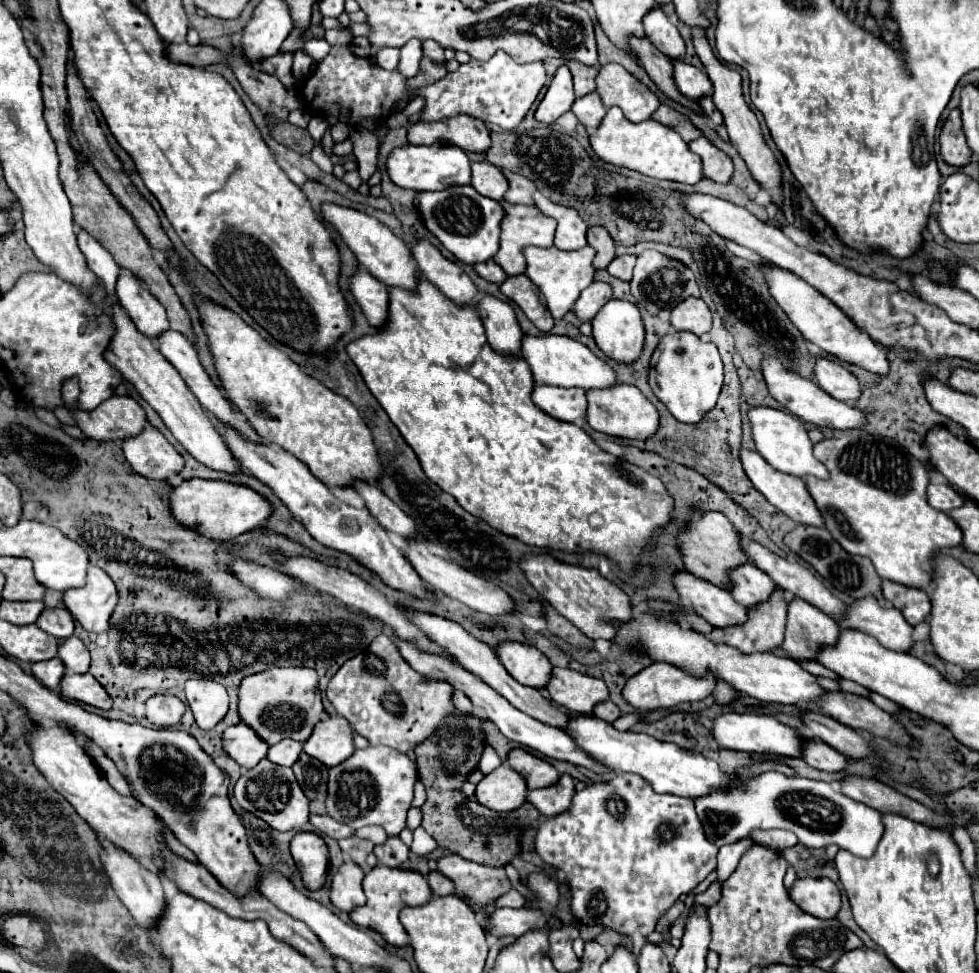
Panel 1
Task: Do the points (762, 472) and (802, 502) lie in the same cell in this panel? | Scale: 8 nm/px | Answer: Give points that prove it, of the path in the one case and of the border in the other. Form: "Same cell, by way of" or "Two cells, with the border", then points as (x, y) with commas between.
Same cell, by way of (781, 487)

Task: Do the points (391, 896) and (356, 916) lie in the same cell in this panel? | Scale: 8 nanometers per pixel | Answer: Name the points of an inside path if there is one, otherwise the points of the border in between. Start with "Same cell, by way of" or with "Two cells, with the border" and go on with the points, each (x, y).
Same cell, by way of (391, 897), (378, 910)

